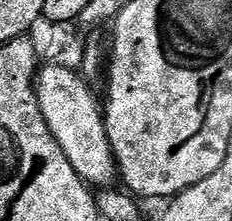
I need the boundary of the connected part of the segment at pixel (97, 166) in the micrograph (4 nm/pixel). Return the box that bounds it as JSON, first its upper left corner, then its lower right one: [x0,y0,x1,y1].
[36,64,118,188]

